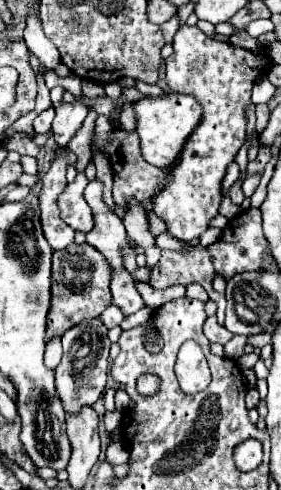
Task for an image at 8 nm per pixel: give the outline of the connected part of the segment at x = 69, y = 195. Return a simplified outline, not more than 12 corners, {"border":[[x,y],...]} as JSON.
{"border":[[85,174],[59,194],[61,220],[75,232],[93,228],[91,208],[83,198]]}

